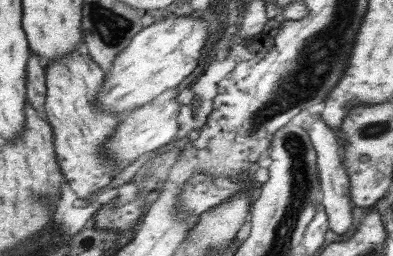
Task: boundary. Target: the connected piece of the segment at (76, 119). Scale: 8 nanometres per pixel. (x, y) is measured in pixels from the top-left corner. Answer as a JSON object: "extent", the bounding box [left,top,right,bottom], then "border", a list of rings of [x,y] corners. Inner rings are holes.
{"extent":[46,49,124,200],"border":[[[84,49],[75,50],[66,58],[46,67],[47,72],[47,120],[53,126],[55,150],[68,186],[79,199],[89,200],[95,192],[107,188],[120,170],[107,155],[106,146],[115,130],[123,122],[124,115],[109,113],[101,107],[99,92],[106,85],[107,72]]]}

